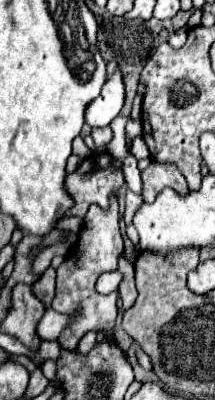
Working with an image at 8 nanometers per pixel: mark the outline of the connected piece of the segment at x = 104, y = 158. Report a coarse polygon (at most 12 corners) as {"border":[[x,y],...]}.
{"border":[[92,154],[64,180],[74,206],[64,216],[84,216],[92,202],[124,184],[110,154]]}

